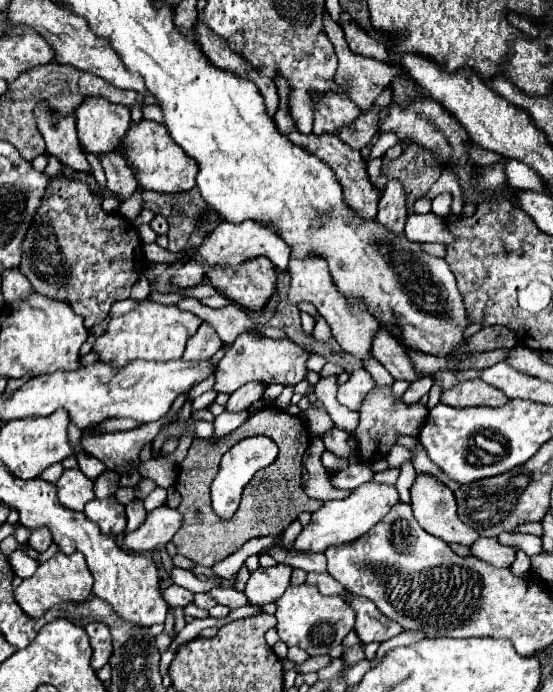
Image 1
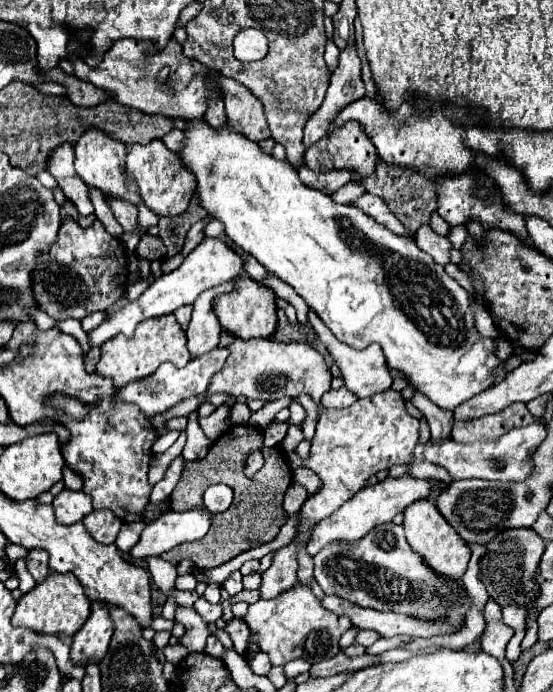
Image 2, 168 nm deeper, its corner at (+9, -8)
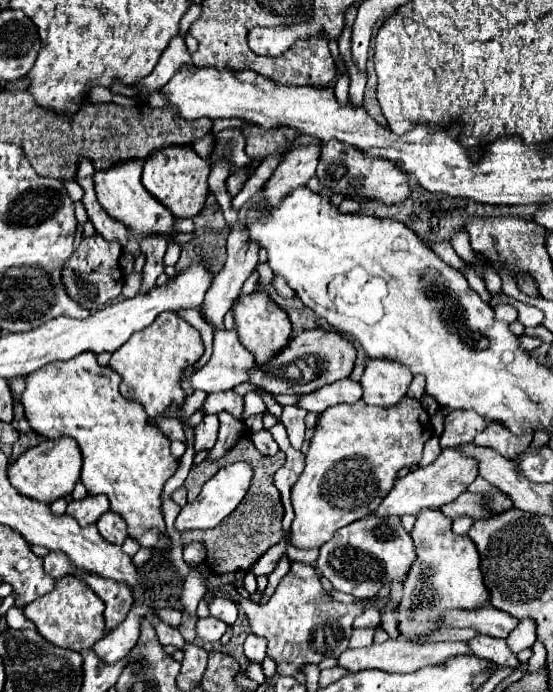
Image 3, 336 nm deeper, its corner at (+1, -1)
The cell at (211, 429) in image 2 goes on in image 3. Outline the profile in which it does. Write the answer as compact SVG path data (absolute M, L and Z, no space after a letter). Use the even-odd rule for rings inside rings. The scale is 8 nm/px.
M205 414L203 422L199 426L195 426L197 452L213 448L215 440L217 440L217 432L219 432L219 420L217 420L217 416L215 414Z

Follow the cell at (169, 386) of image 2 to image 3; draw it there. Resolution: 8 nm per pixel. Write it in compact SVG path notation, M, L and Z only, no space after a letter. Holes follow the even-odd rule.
M219 330L213 340L213 354L205 366L191 372L189 384L193 390L223 392L241 382L247 382L247 370L255 366L255 360L237 338L235 330Z

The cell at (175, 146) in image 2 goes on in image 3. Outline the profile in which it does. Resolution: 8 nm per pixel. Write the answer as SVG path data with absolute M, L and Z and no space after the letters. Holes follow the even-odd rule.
M208 133L203 137L203 139L199 139L194 142L192 148L195 152L203 159L209 160L210 154L213 150L214 146L214 135L212 133Z

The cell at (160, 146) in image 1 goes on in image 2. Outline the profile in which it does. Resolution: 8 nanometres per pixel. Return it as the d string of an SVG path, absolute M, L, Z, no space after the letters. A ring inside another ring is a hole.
M151 141L149 145L133 145L127 155L127 171L137 181L143 203L159 217L177 217L187 211L195 193L195 175L183 167L177 153L169 151L163 141Z

